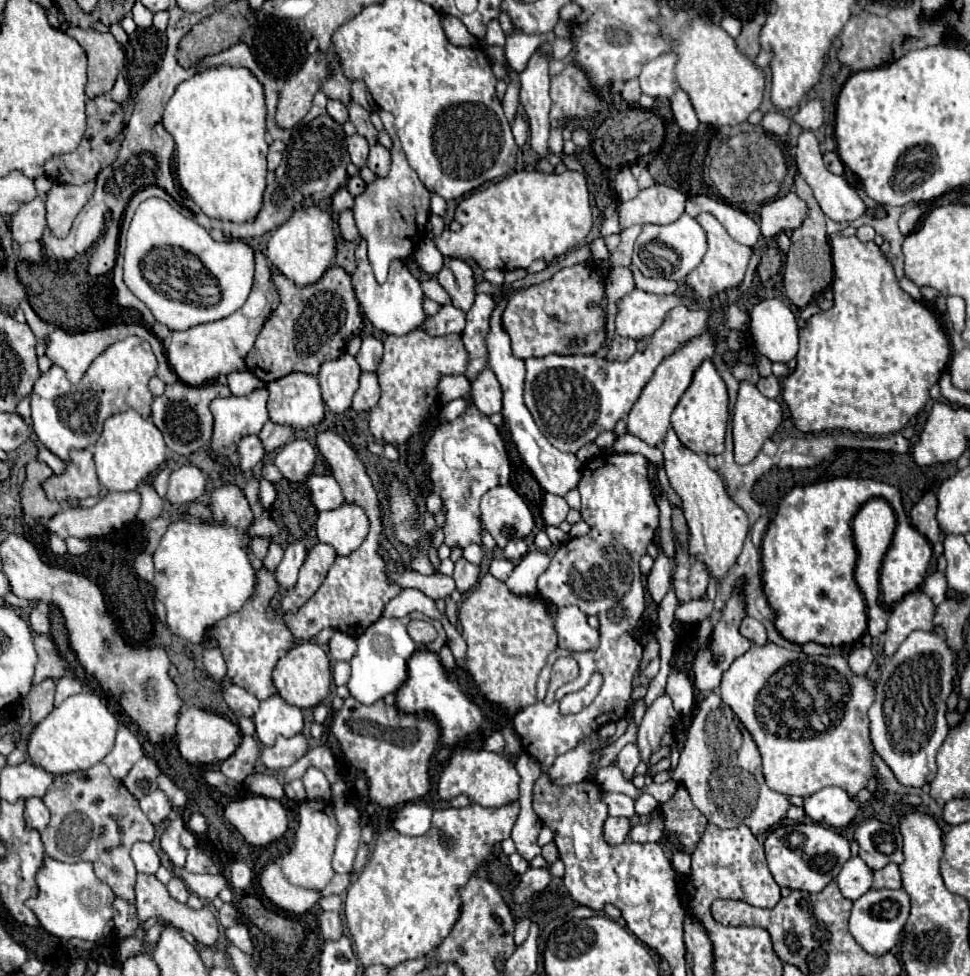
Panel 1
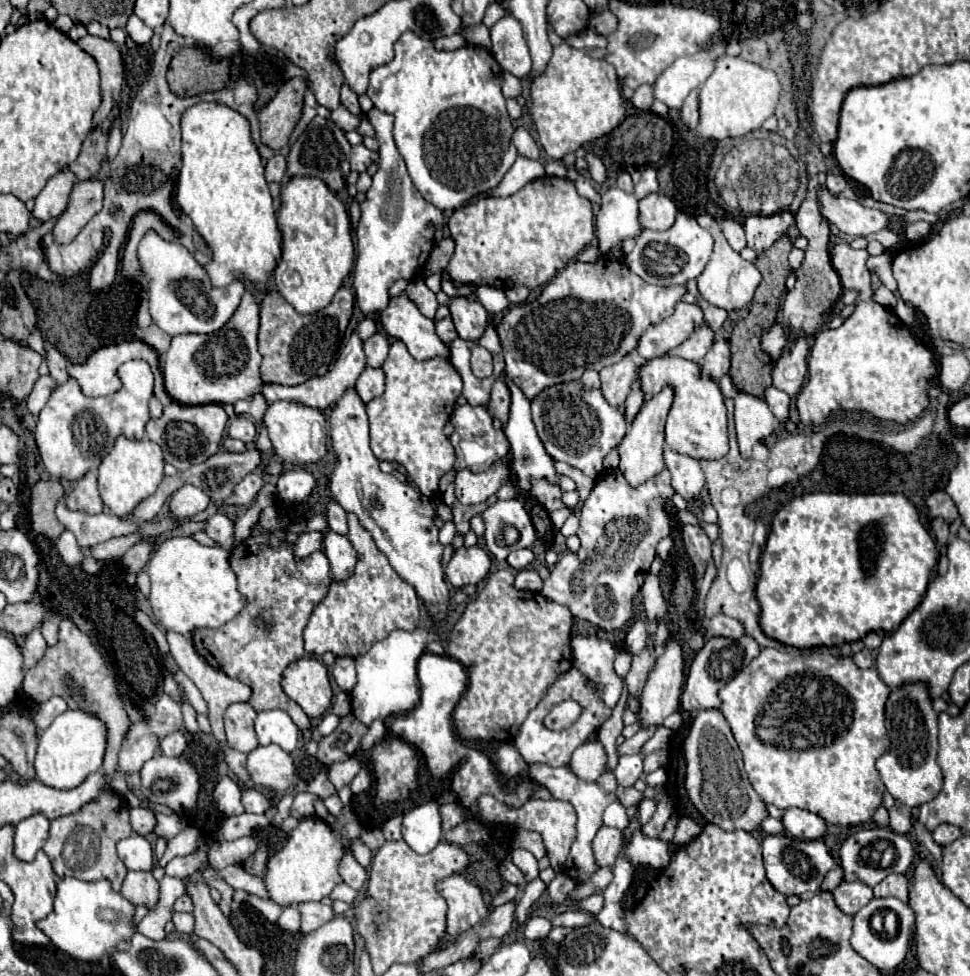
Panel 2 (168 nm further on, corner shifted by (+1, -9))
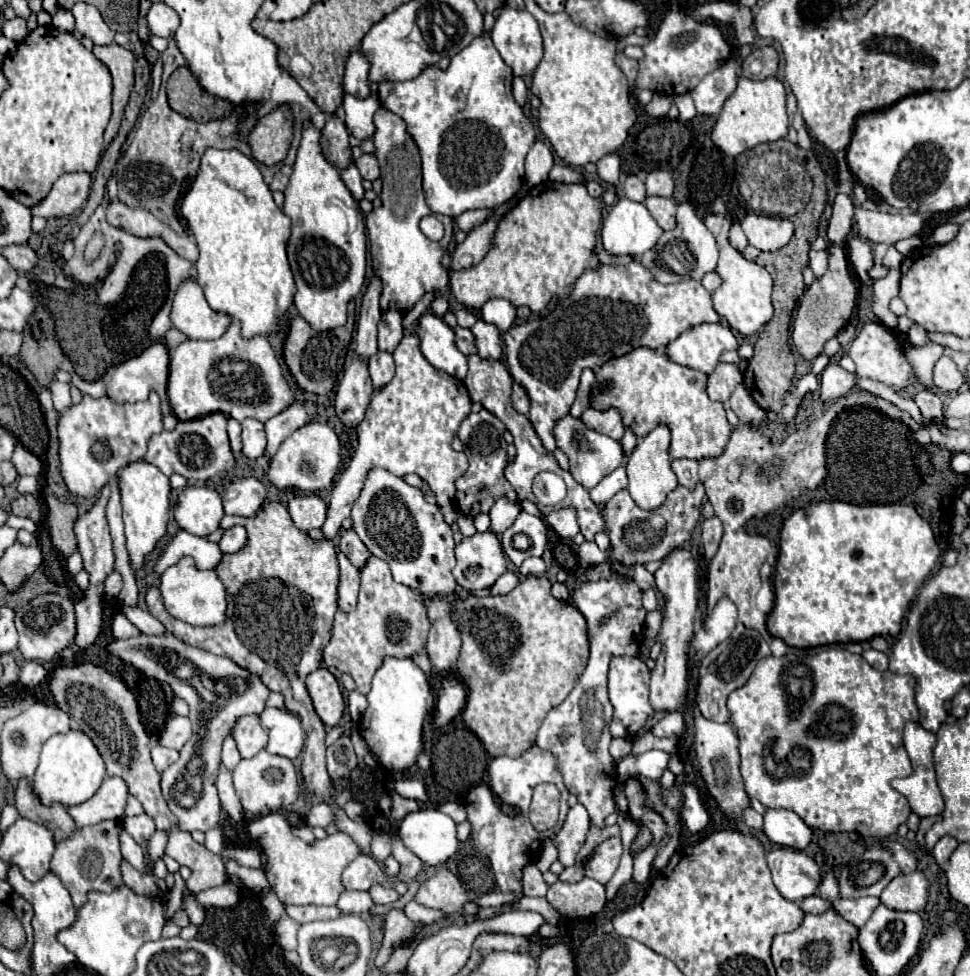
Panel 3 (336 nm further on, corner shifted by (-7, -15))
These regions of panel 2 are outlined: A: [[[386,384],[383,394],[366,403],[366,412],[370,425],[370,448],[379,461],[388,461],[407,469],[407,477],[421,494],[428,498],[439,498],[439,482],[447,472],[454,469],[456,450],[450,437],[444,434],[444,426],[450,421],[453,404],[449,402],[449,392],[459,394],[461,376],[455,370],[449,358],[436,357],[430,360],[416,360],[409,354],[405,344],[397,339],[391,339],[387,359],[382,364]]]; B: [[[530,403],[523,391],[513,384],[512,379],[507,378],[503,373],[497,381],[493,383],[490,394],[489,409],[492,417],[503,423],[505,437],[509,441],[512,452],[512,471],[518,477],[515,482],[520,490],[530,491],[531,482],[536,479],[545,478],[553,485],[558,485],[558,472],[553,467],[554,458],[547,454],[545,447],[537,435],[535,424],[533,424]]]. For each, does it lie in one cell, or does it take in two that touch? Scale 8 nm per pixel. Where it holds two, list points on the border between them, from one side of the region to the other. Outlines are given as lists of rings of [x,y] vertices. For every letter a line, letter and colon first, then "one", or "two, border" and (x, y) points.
A: one
B: two, border (501, 377), (508, 387), (510, 398), (507, 420), (504, 427)

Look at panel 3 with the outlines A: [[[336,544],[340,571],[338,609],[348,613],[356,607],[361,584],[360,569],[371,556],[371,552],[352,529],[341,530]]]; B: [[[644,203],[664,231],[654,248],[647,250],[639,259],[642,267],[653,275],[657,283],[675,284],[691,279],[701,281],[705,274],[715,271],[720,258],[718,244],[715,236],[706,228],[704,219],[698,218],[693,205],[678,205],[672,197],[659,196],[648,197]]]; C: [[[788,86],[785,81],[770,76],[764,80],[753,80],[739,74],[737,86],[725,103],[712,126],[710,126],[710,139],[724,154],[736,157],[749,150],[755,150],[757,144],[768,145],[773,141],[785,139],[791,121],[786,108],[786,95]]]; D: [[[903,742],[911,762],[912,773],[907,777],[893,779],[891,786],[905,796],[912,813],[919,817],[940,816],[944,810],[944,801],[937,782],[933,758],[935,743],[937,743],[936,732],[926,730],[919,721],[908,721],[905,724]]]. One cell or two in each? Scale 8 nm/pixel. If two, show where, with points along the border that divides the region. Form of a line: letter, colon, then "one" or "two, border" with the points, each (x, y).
A: two, border (337, 550), (340, 550), (359, 569)
B: two, border (678, 205), (675, 211), (675, 226), (664, 231)
C: one
D: one

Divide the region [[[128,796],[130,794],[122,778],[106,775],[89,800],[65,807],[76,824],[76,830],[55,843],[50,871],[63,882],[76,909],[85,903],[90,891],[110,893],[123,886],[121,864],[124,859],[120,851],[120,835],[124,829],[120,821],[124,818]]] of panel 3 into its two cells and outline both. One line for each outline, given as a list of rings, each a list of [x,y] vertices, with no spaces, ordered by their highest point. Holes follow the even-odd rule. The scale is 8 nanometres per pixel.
[[[106,775],[100,788],[89,800],[65,807],[76,827],[92,826],[105,820],[124,818],[126,800],[130,796],[122,778]]]
[[[110,819],[92,826],[76,827],[71,835],[55,843],[50,871],[63,882],[76,909],[85,903],[87,893],[90,891],[110,893],[123,886],[121,864],[124,859],[120,851],[121,831],[124,831],[121,822]]]

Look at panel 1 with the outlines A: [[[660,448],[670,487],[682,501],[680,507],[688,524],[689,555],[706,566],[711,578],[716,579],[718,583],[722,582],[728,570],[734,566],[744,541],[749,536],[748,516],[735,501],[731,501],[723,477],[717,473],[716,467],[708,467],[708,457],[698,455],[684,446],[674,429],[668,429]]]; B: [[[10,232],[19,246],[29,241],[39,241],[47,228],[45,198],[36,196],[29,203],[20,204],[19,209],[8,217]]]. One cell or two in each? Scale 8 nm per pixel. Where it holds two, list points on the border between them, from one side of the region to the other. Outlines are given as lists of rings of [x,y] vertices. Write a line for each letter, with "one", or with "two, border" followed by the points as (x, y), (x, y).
A: one
B: one

